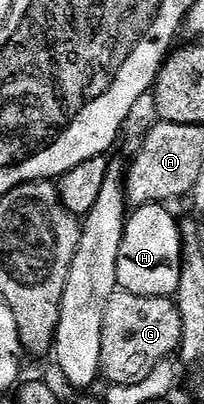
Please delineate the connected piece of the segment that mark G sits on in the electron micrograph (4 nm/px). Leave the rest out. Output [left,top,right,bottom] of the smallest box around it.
[100,289,182,385]

